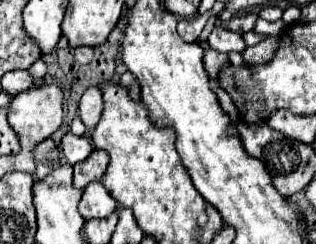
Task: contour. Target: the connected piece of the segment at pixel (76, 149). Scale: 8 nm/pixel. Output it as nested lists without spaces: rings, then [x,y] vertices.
[[[66,133],[62,137],[62,153],[64,157],[74,165],[74,163],[80,163],[84,161],[90,153],[92,153],[92,143],[88,137],[76,137],[72,133]]]

